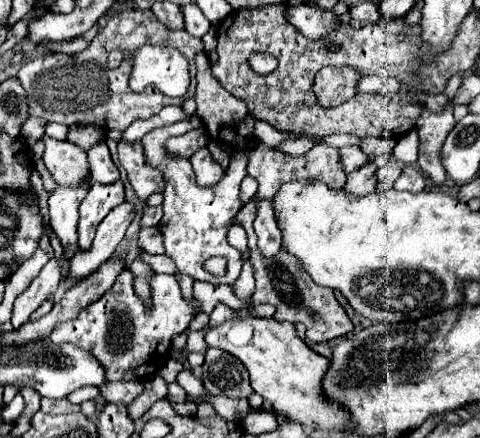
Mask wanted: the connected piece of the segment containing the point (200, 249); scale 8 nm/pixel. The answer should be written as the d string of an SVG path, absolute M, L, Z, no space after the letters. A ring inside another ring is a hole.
M194 114L189 119L162 128L155 128L155 130L147 132L141 140L143 154L145 154L145 162L149 166L157 168L165 178L163 218L159 222L159 230L165 240L165 254L169 258L173 258L179 272L189 274L195 280L205 280L205 282L213 282L213 284L233 284L241 274L243 258L241 258L241 252L227 242L227 232L233 222L233 216L237 216L237 212L241 208L240 184L247 175L248 158L245 154L241 154L244 152L234 151L233 153L239 154L231 155L230 161L232 162L227 167L228 171L225 172L225 176L215 186L202 188L195 182L193 168L191 168L189 160L175 156L165 148L165 142L171 136L185 134L185 132L201 125L201 119ZM213 256L227 258L227 274L225 276L211 276L203 268L205 262Z

